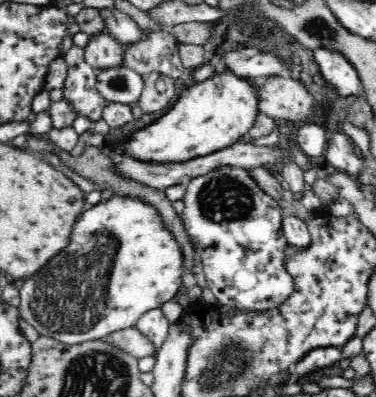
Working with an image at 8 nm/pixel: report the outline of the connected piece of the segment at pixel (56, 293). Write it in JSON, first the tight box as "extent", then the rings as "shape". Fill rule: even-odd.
{"extent":[19,197,184,345],"shape":[[[114,197],[107,201],[101,200],[95,205],[87,205],[78,214],[78,218],[74,222],[74,228],[70,232],[70,242],[68,242],[68,246],[64,250],[60,250],[56,256],[52,256],[44,266],[40,266],[38,270],[34,271],[32,276],[26,276],[26,278],[19,281],[19,311],[21,318],[28,322],[30,326],[33,326],[40,335],[69,345],[108,337],[109,334],[118,332],[118,330],[137,326],[138,319],[145,312],[154,310],[154,308],[162,306],[164,302],[171,300],[177,294],[181,285],[184,284],[181,264],[182,257],[180,257],[179,245],[174,241],[174,237],[162,227],[162,221],[156,215],[154,208],[146,205],[144,201],[140,202],[128,197]]]}

